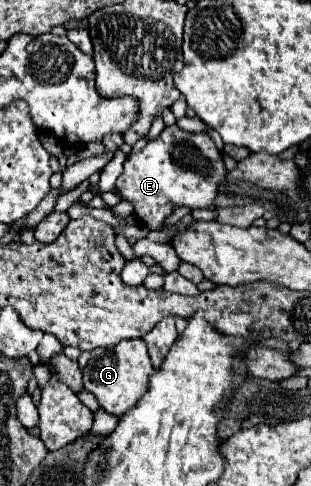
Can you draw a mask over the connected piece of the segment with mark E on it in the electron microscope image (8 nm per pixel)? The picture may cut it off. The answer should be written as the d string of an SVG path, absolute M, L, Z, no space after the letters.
M171 126L171 128L165 128L159 134L159 138L155 138L153 142L147 142L147 146L139 154L133 154L125 160L125 170L117 178L115 192L135 206L133 214L143 228L163 230L165 220L181 206L187 206L191 210L211 208L215 202L215 196L219 194L219 184L225 178L227 178L227 168L223 164L223 154L215 148L215 144L207 132L197 132L197 134L193 132L191 134L191 132L179 130L177 126Z

